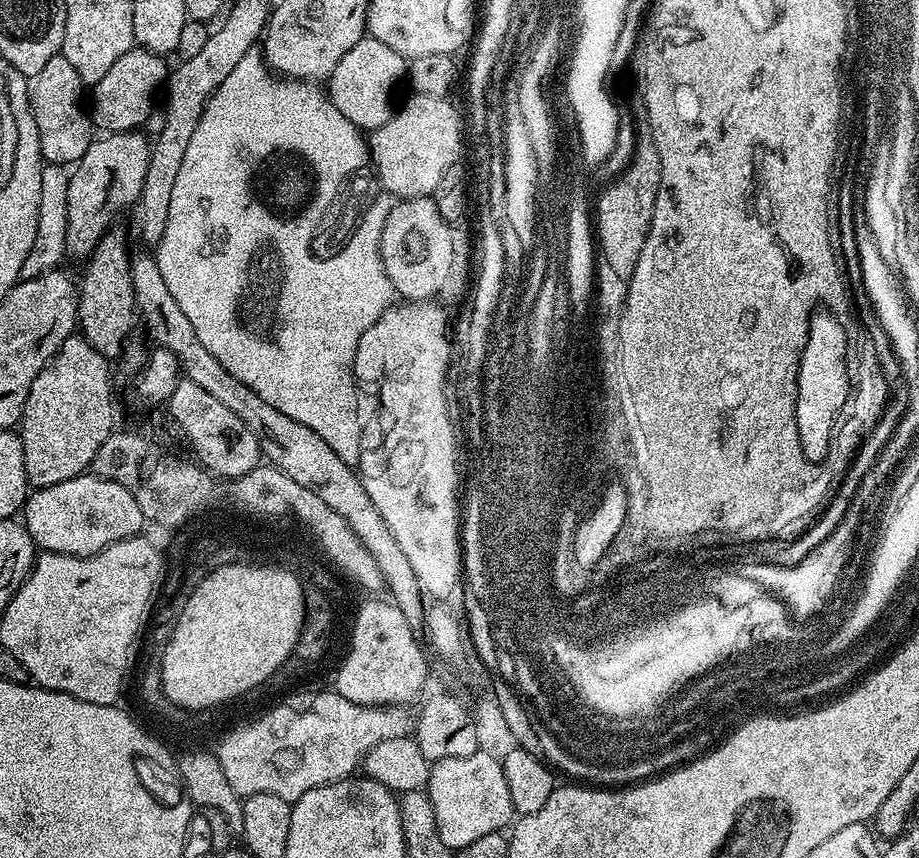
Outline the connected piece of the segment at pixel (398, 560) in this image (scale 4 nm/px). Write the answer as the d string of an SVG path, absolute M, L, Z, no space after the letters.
M144 252L132 256L130 278L134 282L134 298L139 319L144 320L150 335L156 339L157 345L169 348L178 358L181 373L187 379L198 382L206 394L214 394L222 406L234 410L241 425L247 431L253 432L260 444L263 459L282 474L294 478L298 486L314 490L330 510L347 516L352 529L359 534L360 539L371 548L374 558L378 562L378 570L384 575L387 591L392 591L391 599L400 608L408 623L416 626L421 623L426 611L426 596L424 592L416 590L416 580L412 580L412 568L408 568L408 560L396 552L394 534L390 534L390 526L382 522L382 516L366 494L359 475L353 465L340 457L325 440L310 426L302 426L302 422L294 422L286 414L282 414L274 406L270 406L254 390L250 390L242 382L238 382L223 366L217 362L202 346L202 338L194 330L192 320L182 311L182 306L174 302L174 294L170 294L170 286L166 286L166 278L162 278L162 270L158 270L155 255Z

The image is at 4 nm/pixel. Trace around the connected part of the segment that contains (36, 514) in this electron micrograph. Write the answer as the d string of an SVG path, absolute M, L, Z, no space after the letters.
M81 474L49 488L37 488L24 501L22 523L44 552L93 556L114 542L137 535L146 521L134 494L118 482Z

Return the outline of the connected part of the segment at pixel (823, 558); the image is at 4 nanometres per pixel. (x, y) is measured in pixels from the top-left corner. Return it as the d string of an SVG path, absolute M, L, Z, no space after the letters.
M853 495L849 499L848 508L837 519L825 540L814 546L800 562L788 567L769 562L748 562L742 568L745 579L748 583L775 596L786 609L796 608L796 612L804 612L804 616L808 616L808 612L816 612L816 608L824 604L824 596L832 592L832 584L836 584L836 572L840 572L840 564L845 564L846 554L850 554L848 540L852 540L852 528L861 531L863 516L864 500Z

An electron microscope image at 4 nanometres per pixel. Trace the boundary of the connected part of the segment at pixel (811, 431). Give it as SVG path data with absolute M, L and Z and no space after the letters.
M820 310L813 313L808 324L806 346L803 347L802 358L799 360L796 399L802 452L806 458L820 463L831 453L829 450L831 444L834 444L832 430L836 416L851 392L851 371L847 361L850 345L846 340L846 332L843 326L826 312L829 311Z

